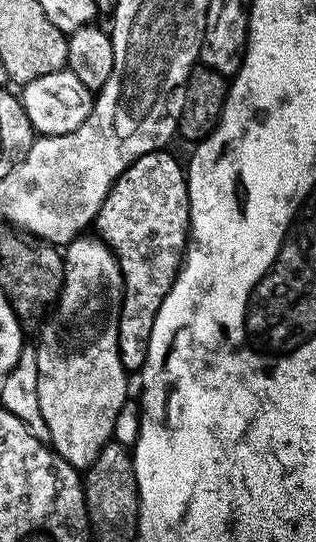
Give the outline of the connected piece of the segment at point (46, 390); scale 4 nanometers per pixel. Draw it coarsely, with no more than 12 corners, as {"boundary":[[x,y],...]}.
{"boundary":[[66,243],[42,319],[37,404],[76,468],[113,438],[128,371],[123,273]]}

